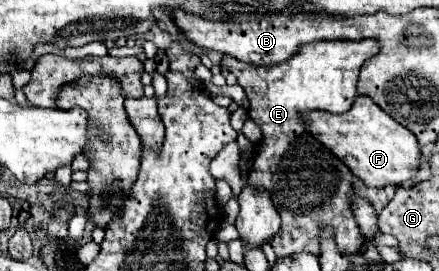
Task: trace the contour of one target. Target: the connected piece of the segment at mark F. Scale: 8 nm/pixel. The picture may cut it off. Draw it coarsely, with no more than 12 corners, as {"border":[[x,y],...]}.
{"border":[[368,96],[302,114],[370,188],[418,172],[416,136]]}

